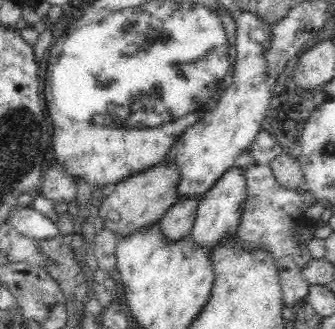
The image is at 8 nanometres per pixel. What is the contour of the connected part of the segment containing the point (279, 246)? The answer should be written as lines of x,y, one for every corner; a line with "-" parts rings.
263,127
256,139
250,144
252,163
246,167
247,196
240,215
240,223
235,235
246,248
266,248
277,263
282,290
283,305
301,305
309,292
308,282
304,279
304,266
313,258
308,250
308,241
299,239
299,231
308,226
314,227
319,221
306,216
304,189
283,187
273,174
271,163
274,157
283,153
283,147
276,138

